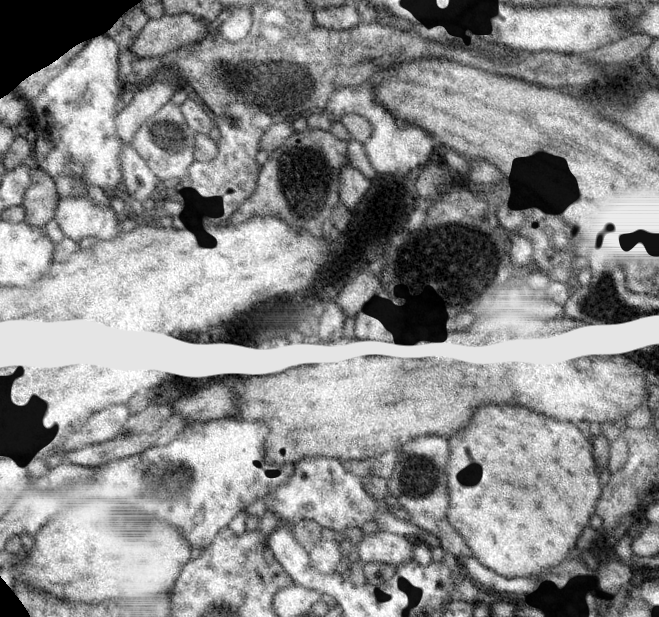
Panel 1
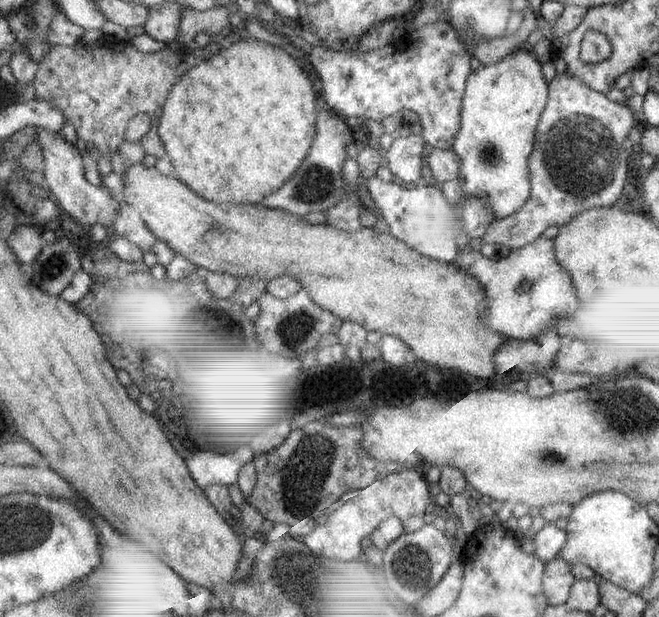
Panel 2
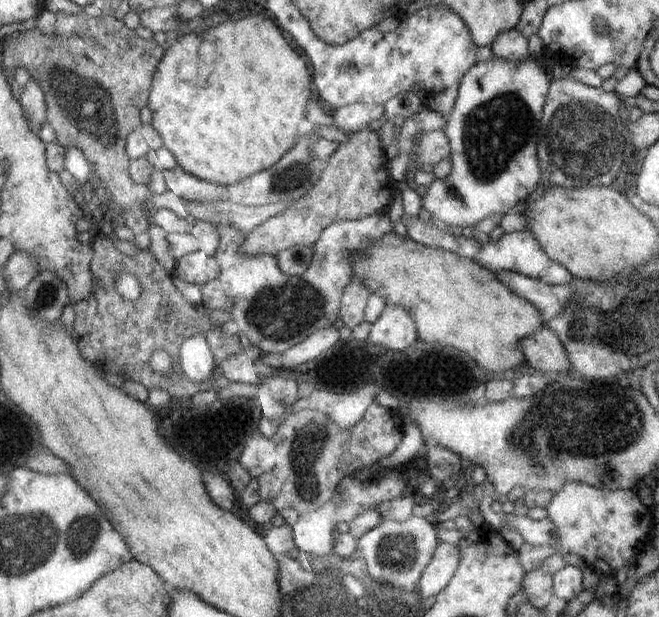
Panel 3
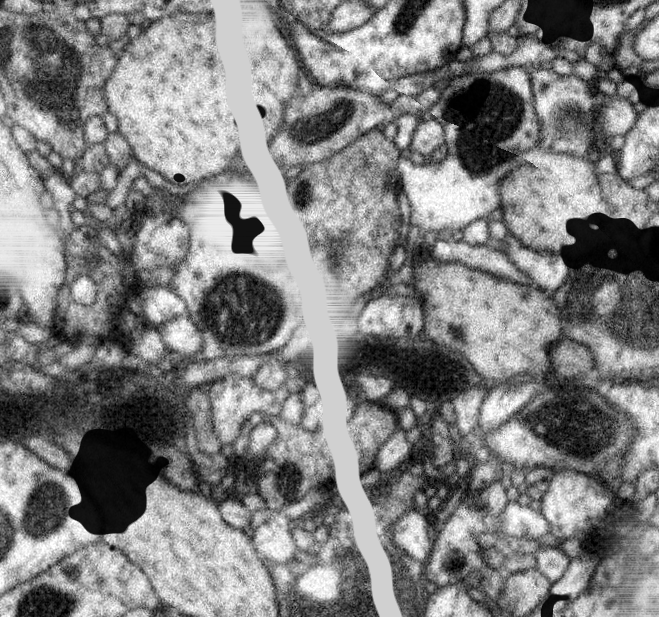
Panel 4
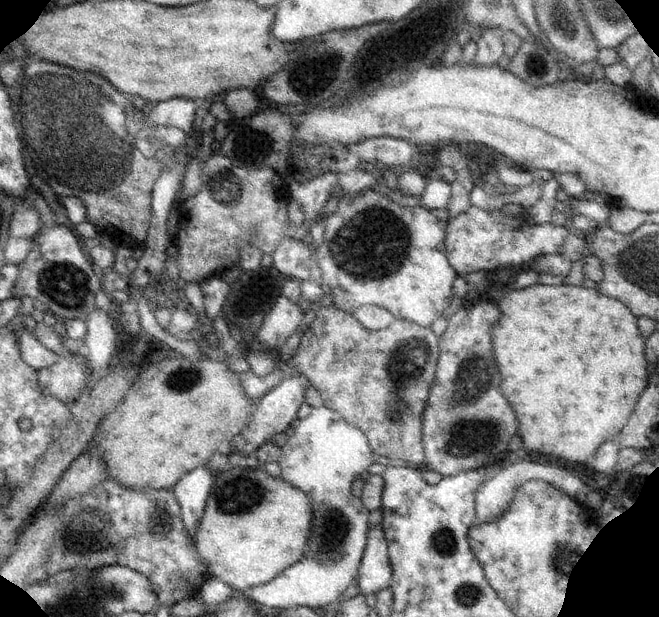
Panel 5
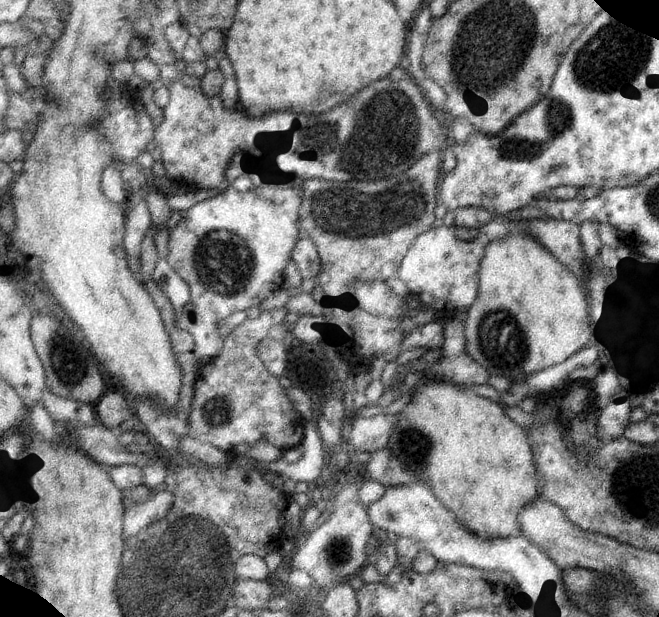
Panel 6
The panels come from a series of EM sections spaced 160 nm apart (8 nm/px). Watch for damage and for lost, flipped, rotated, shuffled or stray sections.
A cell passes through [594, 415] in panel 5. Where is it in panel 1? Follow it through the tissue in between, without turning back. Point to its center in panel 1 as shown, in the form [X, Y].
[518, 486]

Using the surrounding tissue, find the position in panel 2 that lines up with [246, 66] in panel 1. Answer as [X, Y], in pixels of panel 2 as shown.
[309, 605]

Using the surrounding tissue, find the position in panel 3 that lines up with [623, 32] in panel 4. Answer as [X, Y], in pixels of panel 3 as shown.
[639, 51]

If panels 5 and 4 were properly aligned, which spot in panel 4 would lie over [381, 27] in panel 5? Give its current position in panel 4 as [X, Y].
[61, 452]

